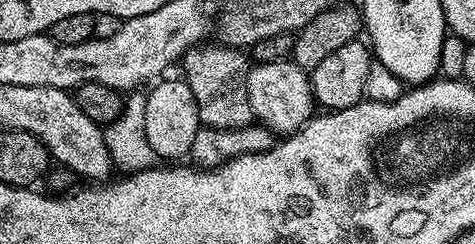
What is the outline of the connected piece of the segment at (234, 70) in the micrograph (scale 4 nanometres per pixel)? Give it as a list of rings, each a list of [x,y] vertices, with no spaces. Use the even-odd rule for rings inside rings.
[[[224,44],[217,46],[198,45],[186,52],[184,81],[188,82],[195,96],[197,111],[202,127],[210,126],[216,130],[238,130],[254,121],[251,100],[247,96],[247,80],[251,62],[240,49]]]

